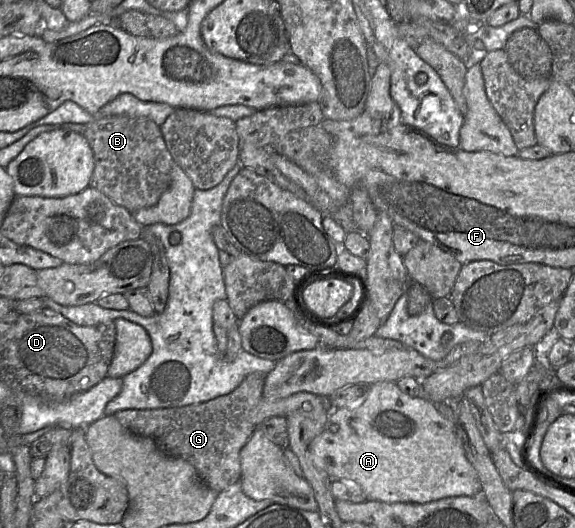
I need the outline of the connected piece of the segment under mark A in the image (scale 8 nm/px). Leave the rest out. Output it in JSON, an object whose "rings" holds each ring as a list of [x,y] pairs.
{"rings":[[[378,382],[369,386],[367,397],[359,406],[333,409],[329,414],[323,431],[312,441],[310,453],[314,464],[330,479],[357,484],[362,489],[367,501],[426,504],[447,497],[482,495],[482,486],[477,472],[466,457],[462,442],[457,435],[456,427],[436,410],[433,402],[425,398],[406,395],[399,390],[394,382]]]}

